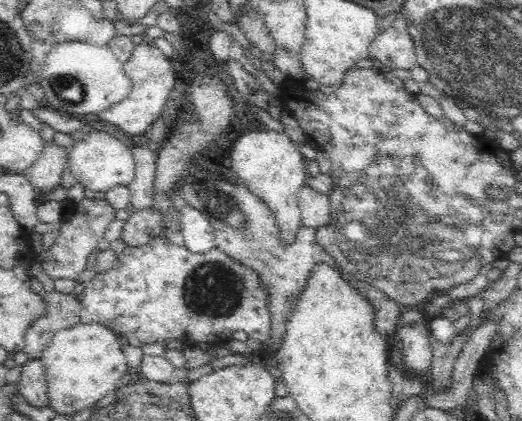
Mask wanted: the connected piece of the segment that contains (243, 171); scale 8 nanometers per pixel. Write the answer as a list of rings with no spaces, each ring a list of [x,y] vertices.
[[[264,125],[259,130],[248,132],[232,142],[231,166],[243,184],[267,204],[277,219],[278,240],[287,247],[292,246],[302,227],[298,194],[309,176],[307,160],[287,133],[276,133]]]

